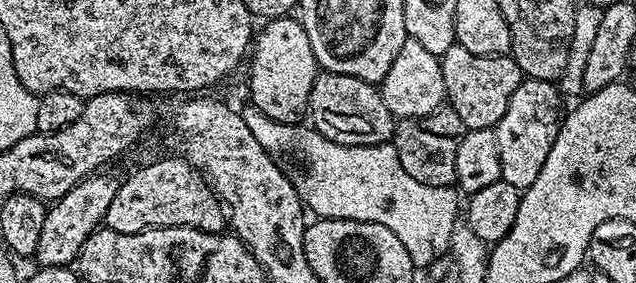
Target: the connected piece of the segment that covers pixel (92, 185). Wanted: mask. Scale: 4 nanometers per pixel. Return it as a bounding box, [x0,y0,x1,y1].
[34,173,118,267]

